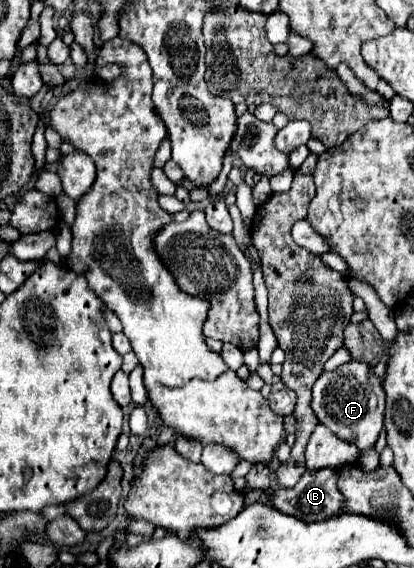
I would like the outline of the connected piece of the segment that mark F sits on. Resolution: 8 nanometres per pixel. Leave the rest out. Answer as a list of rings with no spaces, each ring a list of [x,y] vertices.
[[[347,362],[333,372],[323,372],[313,386],[311,406],[321,424],[325,424],[337,438],[353,442],[361,452],[371,450],[383,428],[385,392],[381,380],[373,376],[365,362]]]

